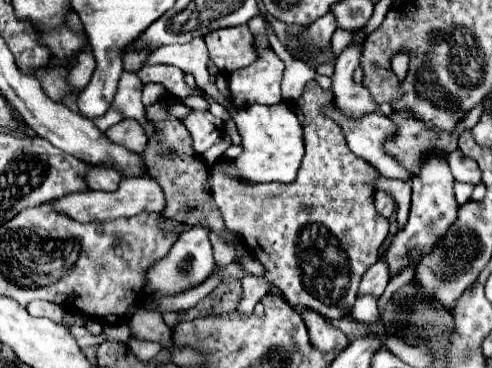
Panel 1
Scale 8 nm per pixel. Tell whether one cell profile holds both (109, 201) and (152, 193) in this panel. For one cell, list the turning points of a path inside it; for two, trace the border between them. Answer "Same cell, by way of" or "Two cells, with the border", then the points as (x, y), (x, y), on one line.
Same cell, by way of (114, 203)

